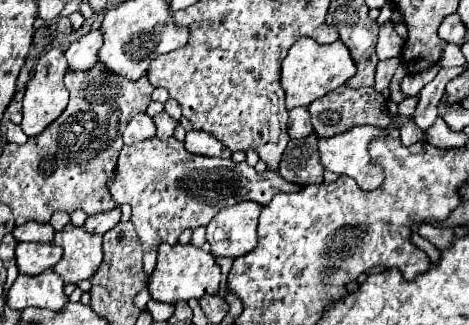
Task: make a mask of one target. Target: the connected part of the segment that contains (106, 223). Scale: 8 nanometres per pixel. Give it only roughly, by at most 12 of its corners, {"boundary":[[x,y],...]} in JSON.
{"boundary":[[121,209],[99,213],[87,219],[89,233],[103,235],[121,219]]}

